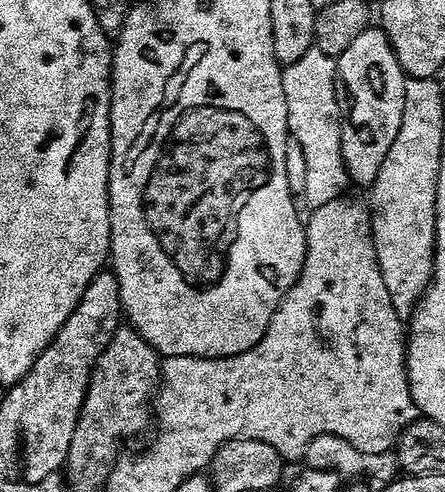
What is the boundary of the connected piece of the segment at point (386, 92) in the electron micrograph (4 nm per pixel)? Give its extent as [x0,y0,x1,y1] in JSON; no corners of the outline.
[337,26,407,186]

